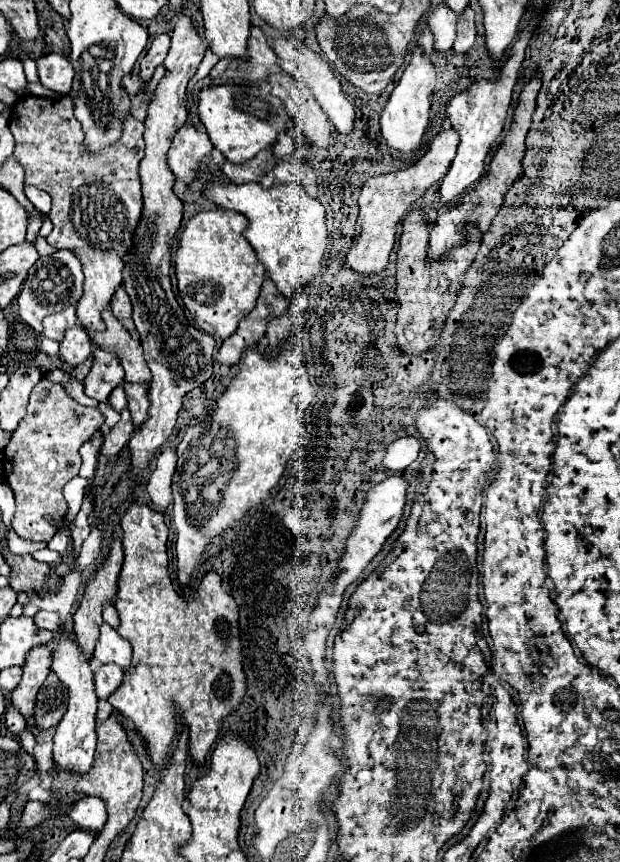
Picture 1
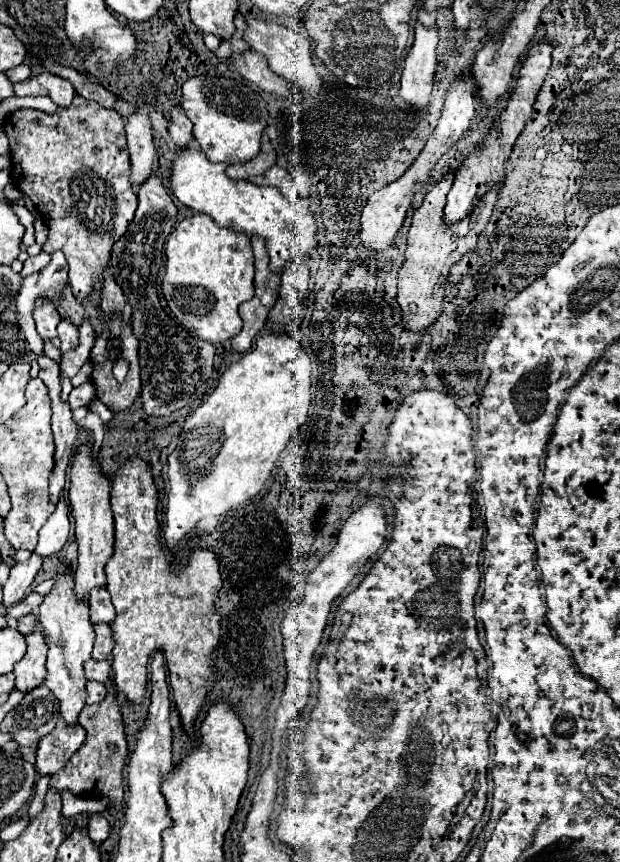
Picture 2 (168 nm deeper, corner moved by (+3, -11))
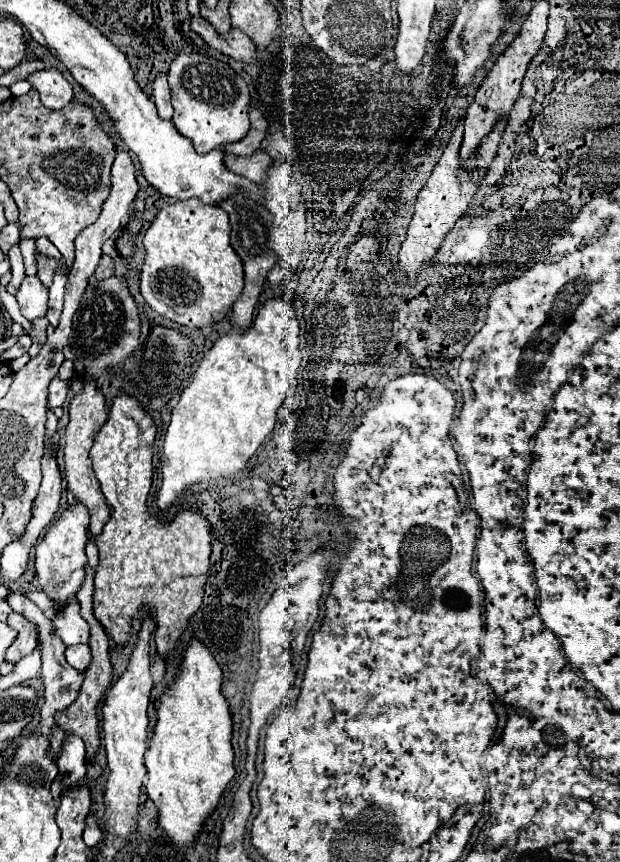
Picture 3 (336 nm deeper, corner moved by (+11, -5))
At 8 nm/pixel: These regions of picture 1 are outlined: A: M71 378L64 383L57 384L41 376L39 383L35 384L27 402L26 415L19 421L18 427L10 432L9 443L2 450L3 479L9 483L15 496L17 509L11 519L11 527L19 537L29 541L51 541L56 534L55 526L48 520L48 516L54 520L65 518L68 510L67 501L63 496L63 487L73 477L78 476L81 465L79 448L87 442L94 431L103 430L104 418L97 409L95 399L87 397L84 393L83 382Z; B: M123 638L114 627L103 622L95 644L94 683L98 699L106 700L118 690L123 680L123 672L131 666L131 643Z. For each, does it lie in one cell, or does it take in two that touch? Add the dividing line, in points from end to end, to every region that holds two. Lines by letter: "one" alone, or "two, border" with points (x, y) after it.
A: two, border (59, 384), (77, 402), (85, 406), (95, 406)
B: two, border (95, 663), (115, 662), (124, 669)

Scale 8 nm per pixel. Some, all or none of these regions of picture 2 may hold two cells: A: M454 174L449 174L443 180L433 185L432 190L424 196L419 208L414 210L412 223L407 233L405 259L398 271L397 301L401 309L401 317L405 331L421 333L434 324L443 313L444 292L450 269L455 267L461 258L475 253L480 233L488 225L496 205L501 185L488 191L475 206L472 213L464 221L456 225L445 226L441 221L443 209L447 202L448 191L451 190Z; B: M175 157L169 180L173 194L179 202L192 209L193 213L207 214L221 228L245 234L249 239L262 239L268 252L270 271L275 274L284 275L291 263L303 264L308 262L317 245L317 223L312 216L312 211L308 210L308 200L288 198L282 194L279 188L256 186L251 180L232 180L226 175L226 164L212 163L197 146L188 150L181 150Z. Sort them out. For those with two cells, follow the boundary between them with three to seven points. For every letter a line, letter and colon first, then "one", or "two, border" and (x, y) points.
A: one
B: one

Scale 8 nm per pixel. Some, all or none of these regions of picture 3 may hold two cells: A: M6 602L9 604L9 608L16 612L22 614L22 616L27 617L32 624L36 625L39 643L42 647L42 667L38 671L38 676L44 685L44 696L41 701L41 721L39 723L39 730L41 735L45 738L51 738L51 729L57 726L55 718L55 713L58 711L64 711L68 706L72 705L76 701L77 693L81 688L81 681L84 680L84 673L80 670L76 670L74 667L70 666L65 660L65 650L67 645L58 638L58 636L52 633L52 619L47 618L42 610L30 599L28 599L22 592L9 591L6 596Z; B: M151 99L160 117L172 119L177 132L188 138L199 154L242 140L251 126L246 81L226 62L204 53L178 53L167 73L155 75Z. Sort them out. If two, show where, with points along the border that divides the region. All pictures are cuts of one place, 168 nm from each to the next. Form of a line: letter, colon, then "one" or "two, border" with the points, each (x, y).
A: one
B: two, border (167, 73), (166, 80), (170, 89), (170, 104), (172, 106), (171, 118)

